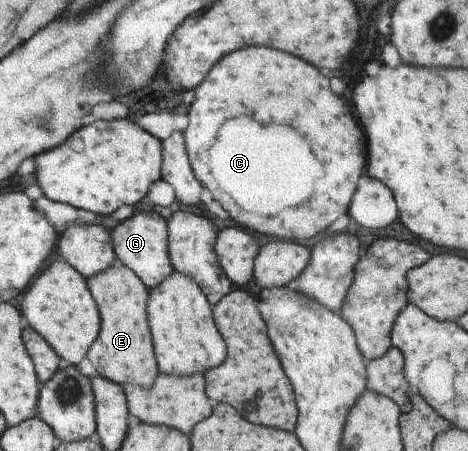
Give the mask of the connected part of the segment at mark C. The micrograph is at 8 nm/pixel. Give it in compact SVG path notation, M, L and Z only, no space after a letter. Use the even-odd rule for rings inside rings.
M253 46L251 48L241 48L241 50L231 52L229 56L225 56L221 60L221 64L213 66L213 70L205 76L205 82L195 90L195 94L197 94L197 98L191 104L191 110L187 114L189 116L189 120L187 120L189 126L183 132L191 168L193 168L195 176L200 180L202 186L211 192L213 200L219 202L229 212L231 220L241 224L241 228L249 228L249 232L262 232L267 236L297 242L298 240L313 238L313 236L325 232L339 216L348 214L347 208L349 208L349 204L353 200L353 194L357 190L357 182L359 182L359 178L361 178L361 174L365 170L365 164L367 164L365 134L363 134L361 126L357 124L353 112L347 108L347 104L339 96L335 96L331 92L329 80L315 66L311 66L311 64L307 64L307 62L295 58L295 56L289 56L285 52L273 50L273 48L259 48L259 46L257 48L253 48Z

